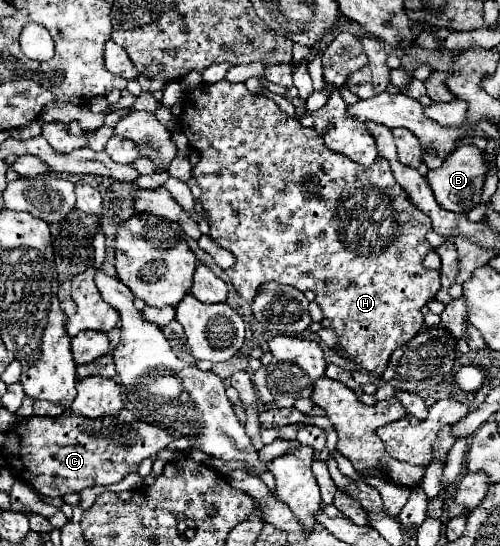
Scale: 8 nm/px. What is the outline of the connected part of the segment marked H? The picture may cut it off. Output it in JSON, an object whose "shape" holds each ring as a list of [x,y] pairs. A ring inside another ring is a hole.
{"shape":[[[217,81],[213,85],[209,83],[201,83],[195,89],[187,91],[183,101],[181,101],[181,115],[179,115],[179,127],[181,131],[187,135],[189,145],[193,149],[197,149],[199,153],[199,163],[193,167],[193,177],[197,179],[199,187],[201,187],[201,203],[205,213],[209,215],[209,237],[223,249],[229,249],[235,257],[237,263],[229,269],[225,269],[225,275],[231,279],[235,291],[239,293],[239,297],[243,297],[245,301],[253,301],[255,291],[267,283],[267,281],[277,281],[277,283],[285,283],[291,285],[295,289],[307,291],[311,289],[317,297],[315,301],[321,305],[323,309],[323,327],[331,327],[335,329],[337,337],[339,337],[339,345],[341,349],[363,369],[367,371],[375,371],[379,367],[385,367],[389,355],[393,353],[393,349],[401,347],[405,341],[409,341],[421,327],[423,327],[423,313],[421,307],[431,301],[439,287],[441,287],[441,275],[439,269],[427,269],[423,265],[423,259],[429,251],[435,251],[429,241],[427,241],[427,233],[431,231],[431,219],[429,215],[425,215],[421,209],[417,209],[407,191],[395,181],[391,167],[387,163],[387,159],[379,157],[373,165],[363,167],[353,163],[349,157],[341,155],[341,153],[333,153],[331,149],[325,147],[325,143],[321,141],[321,137],[307,127],[301,127],[295,119],[287,117],[273,99],[261,97],[261,95],[253,95],[249,93],[249,89],[245,87],[245,83],[229,83],[229,81]]]}

